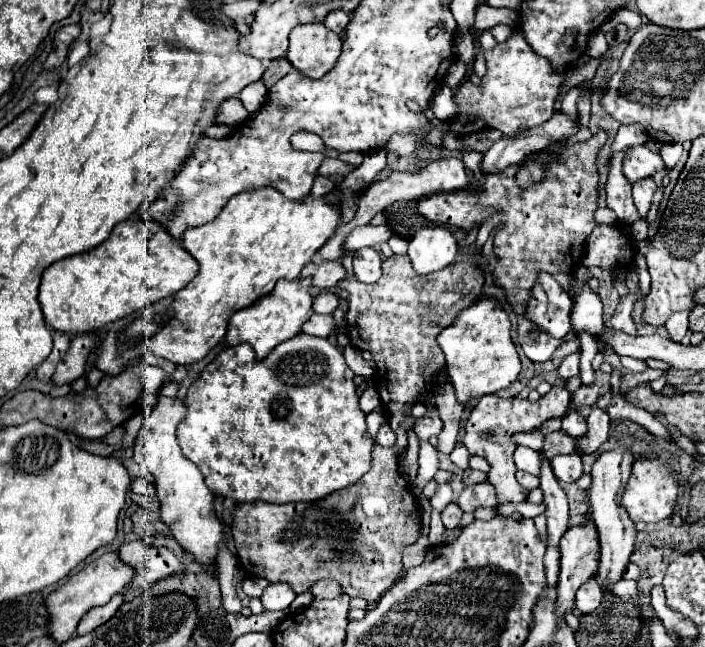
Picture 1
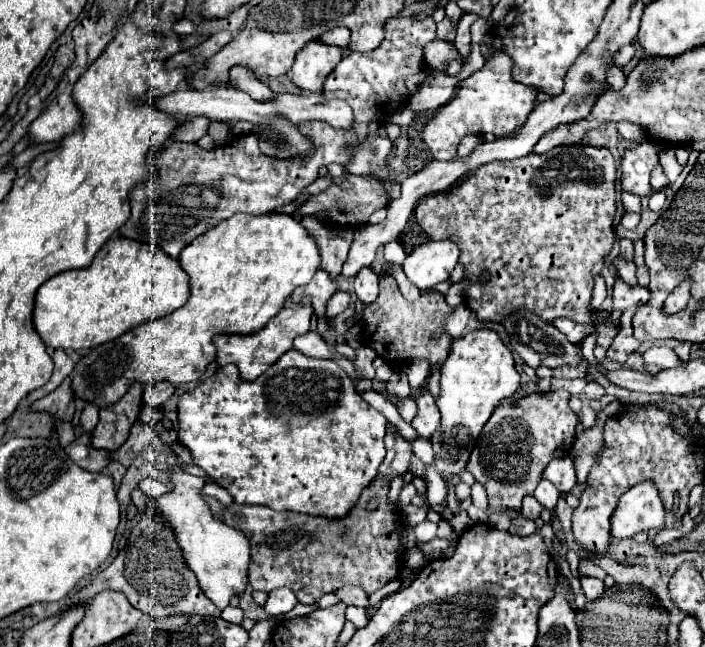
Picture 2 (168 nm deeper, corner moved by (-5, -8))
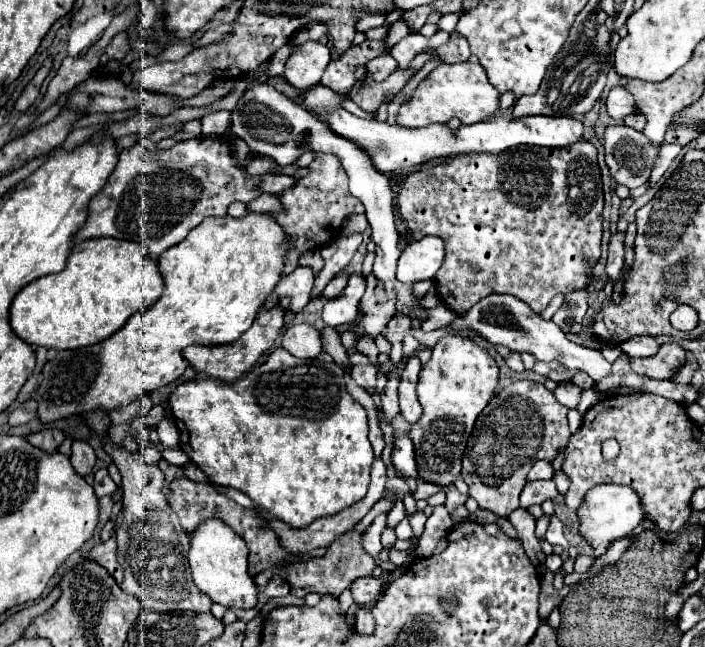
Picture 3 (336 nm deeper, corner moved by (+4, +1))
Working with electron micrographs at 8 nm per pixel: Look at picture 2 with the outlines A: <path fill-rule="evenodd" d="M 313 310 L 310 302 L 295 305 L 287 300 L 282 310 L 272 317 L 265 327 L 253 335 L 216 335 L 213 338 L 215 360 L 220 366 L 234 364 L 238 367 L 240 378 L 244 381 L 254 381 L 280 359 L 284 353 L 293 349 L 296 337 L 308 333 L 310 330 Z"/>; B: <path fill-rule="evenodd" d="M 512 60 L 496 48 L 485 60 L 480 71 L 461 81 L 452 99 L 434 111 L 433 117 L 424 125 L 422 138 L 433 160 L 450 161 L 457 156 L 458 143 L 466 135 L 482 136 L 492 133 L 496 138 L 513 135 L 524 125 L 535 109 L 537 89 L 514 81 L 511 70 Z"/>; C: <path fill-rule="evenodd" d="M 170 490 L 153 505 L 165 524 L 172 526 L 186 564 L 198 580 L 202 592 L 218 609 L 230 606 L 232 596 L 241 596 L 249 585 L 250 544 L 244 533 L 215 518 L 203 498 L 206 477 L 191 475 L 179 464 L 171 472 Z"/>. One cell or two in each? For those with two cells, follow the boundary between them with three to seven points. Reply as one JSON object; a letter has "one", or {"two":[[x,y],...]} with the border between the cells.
{"A":"one","B":"one","C":"one"}

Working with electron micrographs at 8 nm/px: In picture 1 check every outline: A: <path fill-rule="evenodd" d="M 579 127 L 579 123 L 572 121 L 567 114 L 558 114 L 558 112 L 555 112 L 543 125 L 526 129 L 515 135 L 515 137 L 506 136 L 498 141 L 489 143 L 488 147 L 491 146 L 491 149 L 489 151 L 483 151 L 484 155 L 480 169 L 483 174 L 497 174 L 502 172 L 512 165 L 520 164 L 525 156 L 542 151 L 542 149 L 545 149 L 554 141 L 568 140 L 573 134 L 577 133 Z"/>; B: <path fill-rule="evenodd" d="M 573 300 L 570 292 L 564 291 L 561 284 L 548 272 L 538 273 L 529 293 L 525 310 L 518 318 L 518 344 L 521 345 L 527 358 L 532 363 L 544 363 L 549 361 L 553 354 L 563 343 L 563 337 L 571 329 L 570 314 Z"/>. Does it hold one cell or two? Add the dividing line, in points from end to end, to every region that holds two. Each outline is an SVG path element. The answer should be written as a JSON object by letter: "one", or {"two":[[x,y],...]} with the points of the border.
{"A":"one","B":{"two":[[522,317],[526,317],[543,332],[555,338],[562,338]]}}

